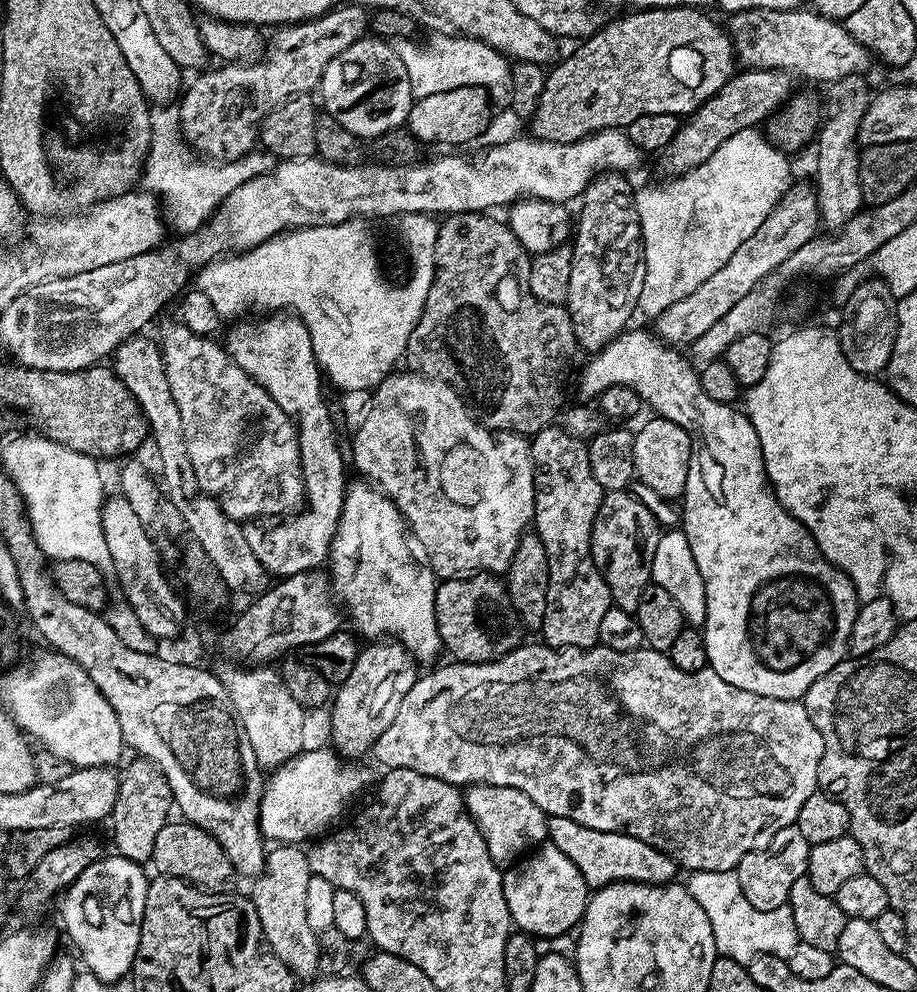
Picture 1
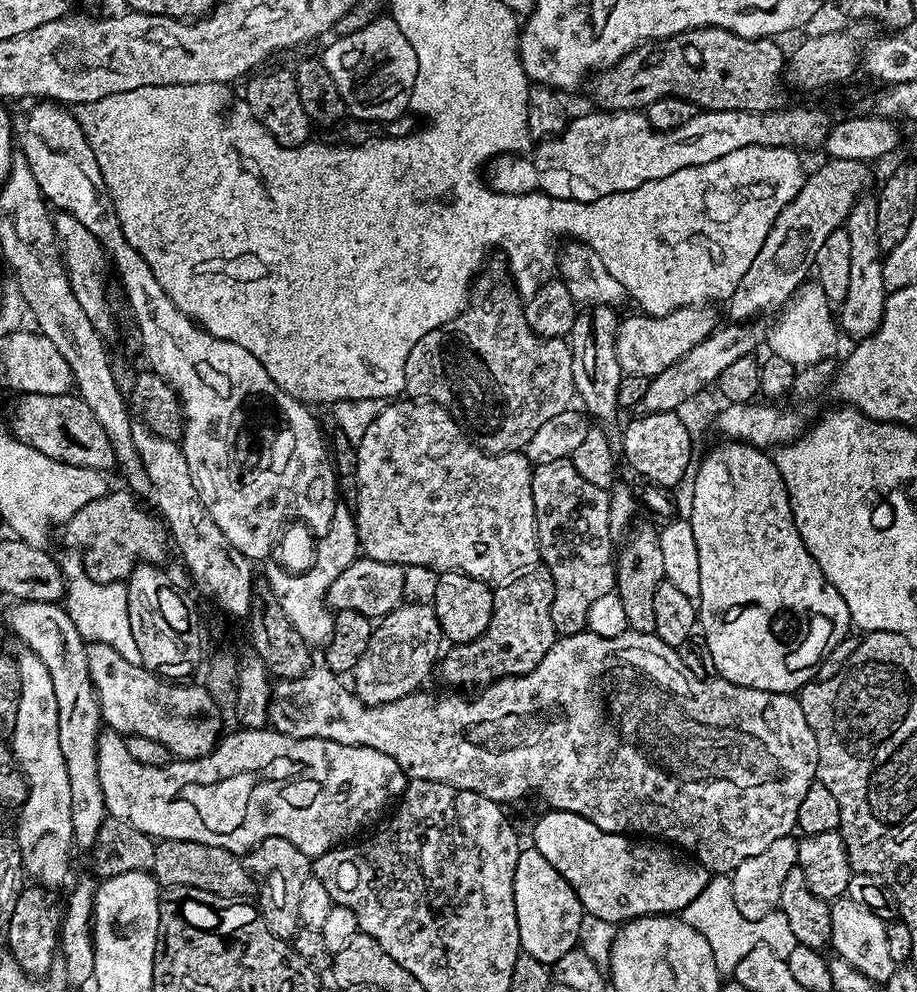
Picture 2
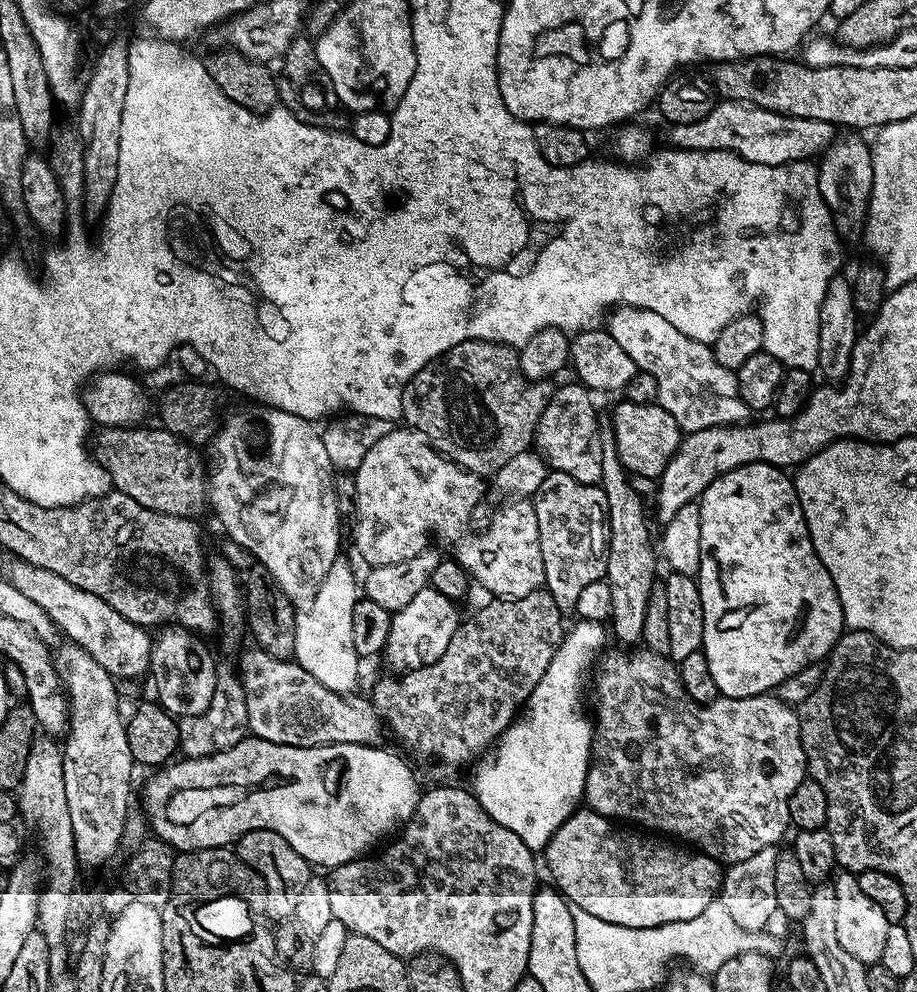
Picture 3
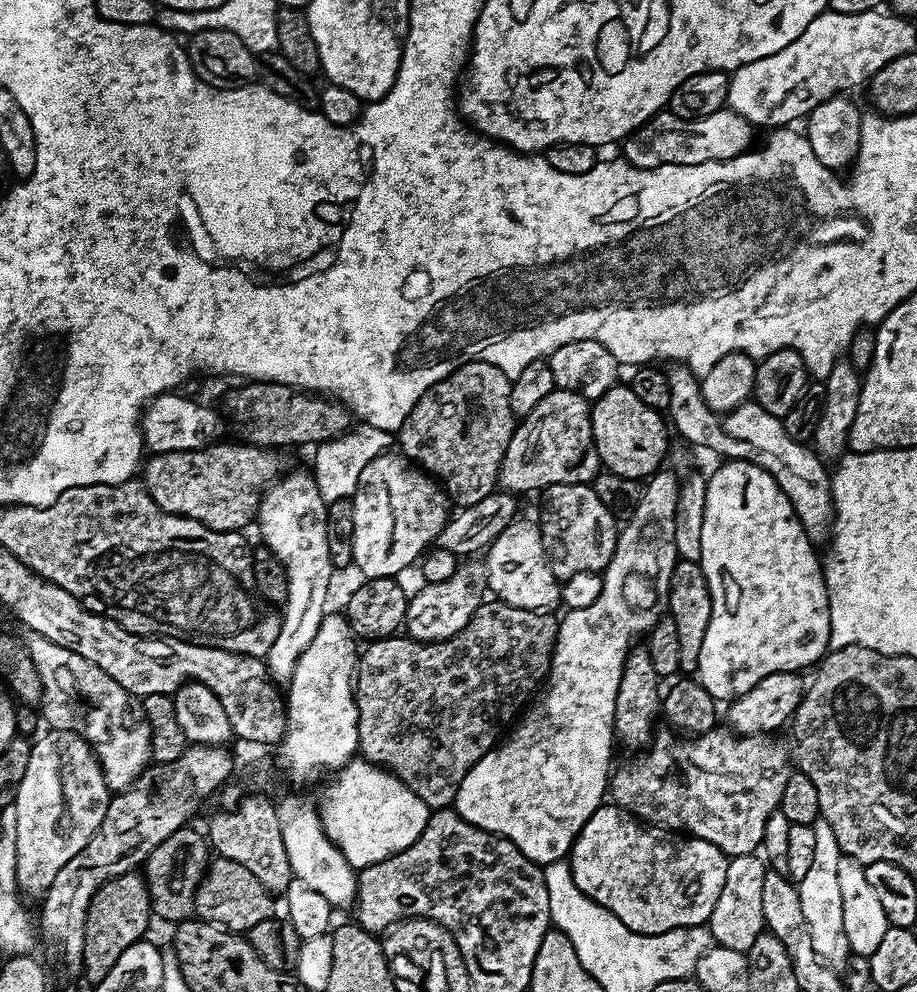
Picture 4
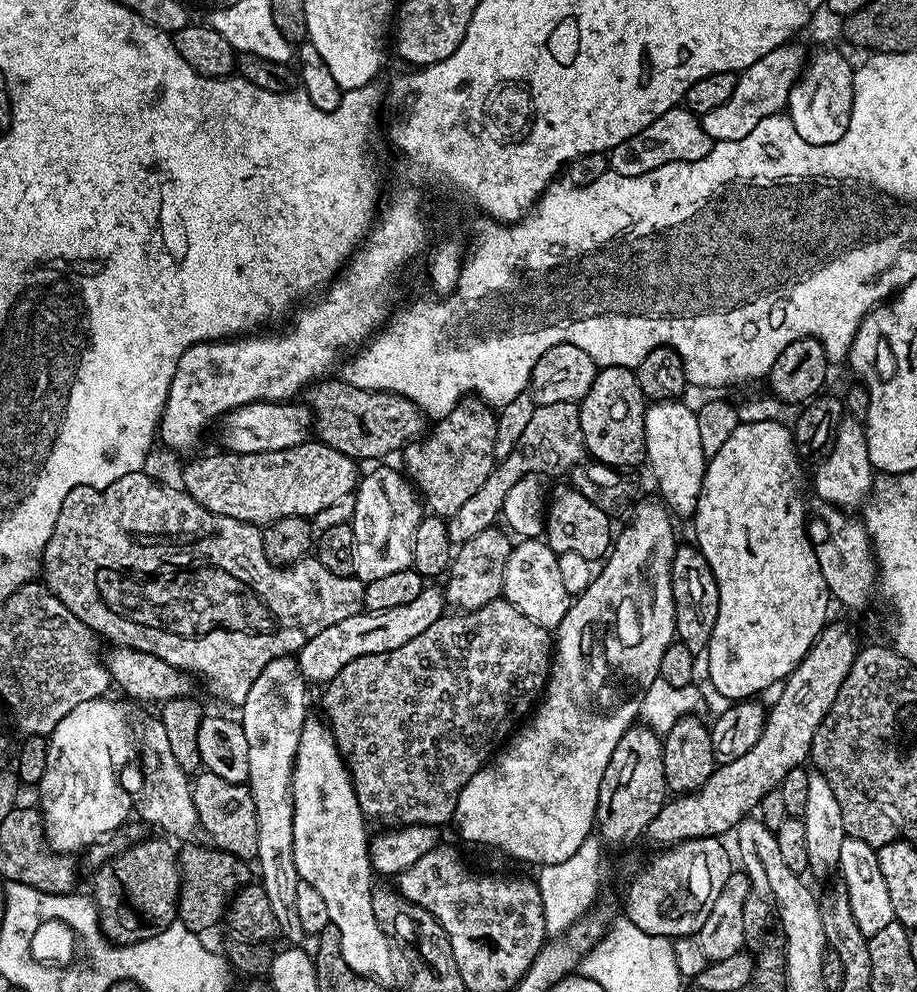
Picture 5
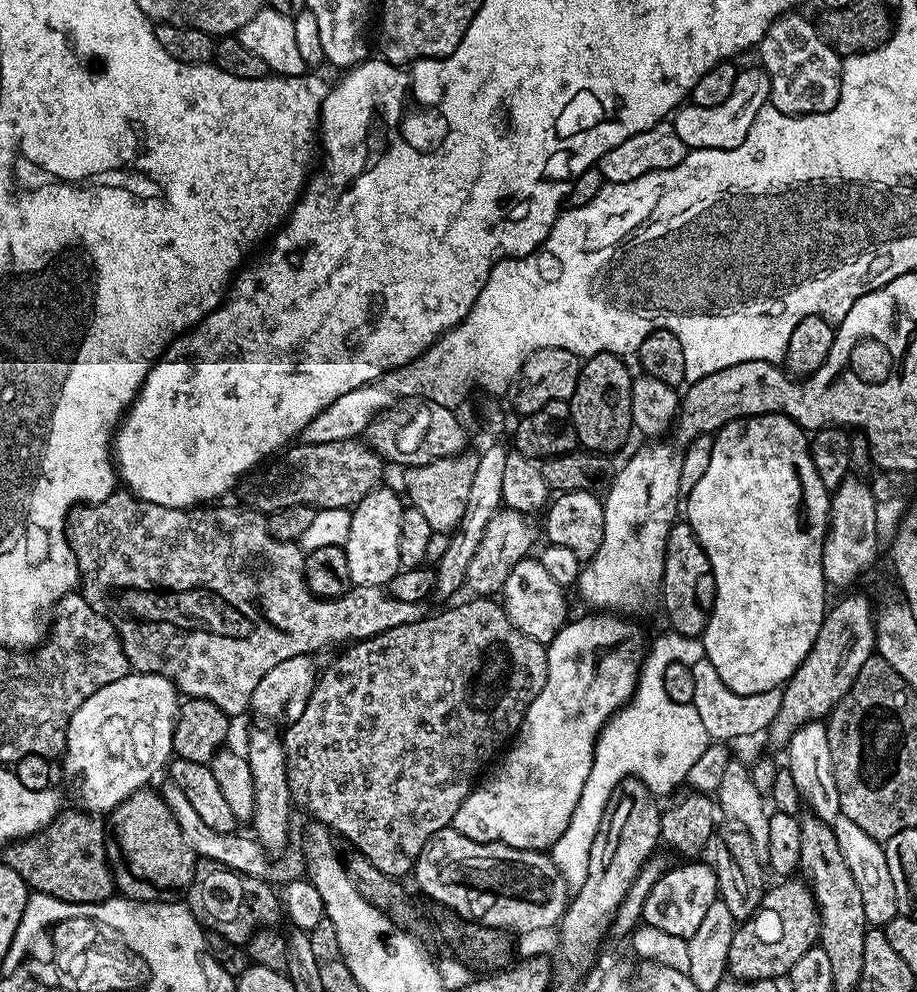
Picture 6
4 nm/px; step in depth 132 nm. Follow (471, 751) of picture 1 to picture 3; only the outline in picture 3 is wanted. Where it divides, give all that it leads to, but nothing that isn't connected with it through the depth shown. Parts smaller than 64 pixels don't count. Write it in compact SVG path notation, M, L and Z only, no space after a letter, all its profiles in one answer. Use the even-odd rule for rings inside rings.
M253 647L251 651L241 658L240 668L238 667L238 675L246 696L248 730L251 735L275 744L299 748L313 748L319 744L371 744L376 746L381 743L382 721L367 699L348 700L352 698L322 686L322 682L318 682L314 674L302 670L300 664L292 660L279 660L257 647ZM611 650L605 651L603 655L599 657L598 663L594 668L594 680L596 676L596 716L594 712L594 735L592 738L592 761L588 763L588 773L586 774L586 786L584 787L584 799L583 803L587 805L591 811L598 813L600 816L607 816L609 820L613 822L619 822L619 820L629 820L629 825L639 826L641 829L647 830L652 834L663 834L668 838L675 838L677 841L683 842L685 845L691 846L693 849L699 850L706 856L712 856L715 860L720 861L721 865L731 866L742 862L746 858L750 858L750 854L758 854L758 850L766 850L767 848L779 845L779 840L783 838L784 831L789 831L790 821L788 815L790 814L790 794L794 794L794 790L798 790L798 786L806 778L806 769L808 763L806 762L806 754L804 753L804 747L802 746L802 738L800 737L800 718L797 709L793 705L784 703L776 694L765 694L762 696L747 696L746 698L730 698L729 696L720 696L719 699L709 702L708 704L700 704L698 701L694 701L688 696L686 690L683 688L683 682L680 681L680 673L677 665L673 663L668 656L659 656L653 652L647 650L636 650L631 656L631 651L628 650L616 650L620 652L611 652Z

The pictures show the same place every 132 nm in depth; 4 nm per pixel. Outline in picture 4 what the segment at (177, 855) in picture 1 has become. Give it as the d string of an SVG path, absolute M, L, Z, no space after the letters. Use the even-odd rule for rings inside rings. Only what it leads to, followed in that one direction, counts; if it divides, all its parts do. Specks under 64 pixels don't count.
M216 856L204 872L202 882L196 891L195 915L202 920L208 920L212 924L219 924L222 928L237 934L246 934L258 922L266 922L273 919L272 912L273 893L269 892L246 866L238 866L230 858Z

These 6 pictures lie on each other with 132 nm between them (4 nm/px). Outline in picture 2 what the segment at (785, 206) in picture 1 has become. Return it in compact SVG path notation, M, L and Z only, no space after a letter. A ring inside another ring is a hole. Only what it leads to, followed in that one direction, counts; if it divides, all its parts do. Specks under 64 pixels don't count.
M712 306L682 308L665 316L635 314L619 321L616 330L616 353L621 373L626 376L654 377L674 366L698 342L712 335L718 327L716 312Z

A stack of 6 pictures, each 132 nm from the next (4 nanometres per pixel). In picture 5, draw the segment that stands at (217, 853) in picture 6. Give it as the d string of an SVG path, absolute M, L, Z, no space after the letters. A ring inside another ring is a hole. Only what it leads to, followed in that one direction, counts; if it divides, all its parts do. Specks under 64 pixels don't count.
M152 718L144 724L140 736L138 732L138 760L144 763L144 796L136 796L134 800L135 815L140 815L139 819L145 825L154 824L162 828L171 839L178 838L180 842L191 841L195 836L194 832L199 829L200 819L198 818L198 810L194 810L194 798L192 797L192 780L189 773L182 770L182 766L178 766L178 761L174 759L174 754L170 751L170 741L166 735L166 726L162 726L159 718Z

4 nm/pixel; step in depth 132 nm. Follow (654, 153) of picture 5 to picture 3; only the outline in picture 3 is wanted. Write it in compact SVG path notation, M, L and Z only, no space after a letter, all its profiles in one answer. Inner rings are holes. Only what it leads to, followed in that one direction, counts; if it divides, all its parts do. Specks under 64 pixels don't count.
M721 99L702 118L702 122L693 124L673 124L667 129L669 145L675 146L680 150L689 152L733 152L743 160L749 160L755 164L790 164L793 162L808 162L813 158L819 157L838 135L837 125L830 122L818 122L810 118L794 118L786 114L771 112L765 108L760 108L757 104L750 104L743 100Z

